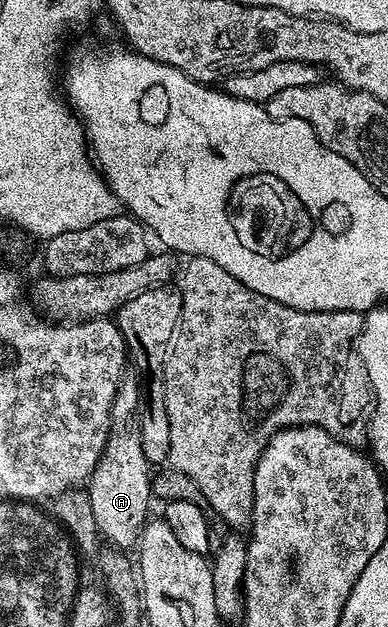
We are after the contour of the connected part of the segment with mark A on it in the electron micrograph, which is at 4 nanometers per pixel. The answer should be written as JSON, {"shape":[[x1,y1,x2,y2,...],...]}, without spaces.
{"shape":[[123,375,112,402,110,433,88,481,98,536,110,546,133,545,141,533,142,525,148,520,146,503,152,500,152,466,148,458,144,458,144,450,140,447,139,411,140,381,137,375]]}

